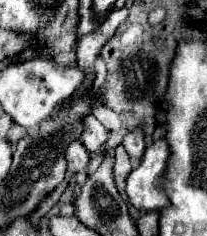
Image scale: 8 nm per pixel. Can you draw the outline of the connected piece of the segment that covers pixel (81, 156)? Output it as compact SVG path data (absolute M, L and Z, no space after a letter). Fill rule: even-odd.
M75 140L73 144L69 144L65 148L65 160L67 160L67 166L69 166L71 174L85 172L87 164L89 164L89 152L85 150L85 146L79 140Z

